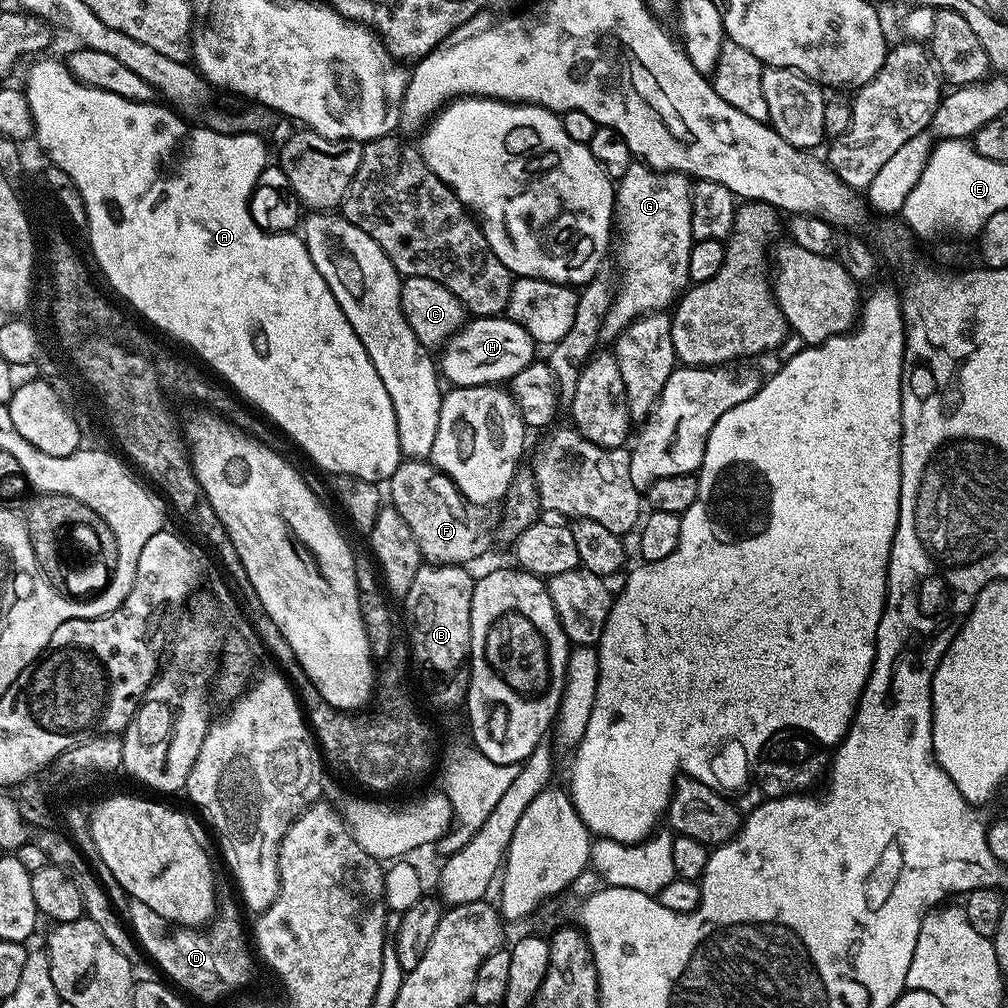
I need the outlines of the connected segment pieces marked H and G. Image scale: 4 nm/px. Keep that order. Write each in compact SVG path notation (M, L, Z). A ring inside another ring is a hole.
M507 315L477 316L469 319L443 345L439 353L441 356L438 356L438 371L453 388L473 388L483 384L500 386L511 382L518 370L526 370L526 366L530 366L537 359L536 351L538 345L531 334L522 330L518 322L508 319Z
M634 162L630 166L630 170L626 170L626 174L615 185L616 189L616 207L614 209L614 224L617 229L620 228L624 233L620 236L620 284L615 285L614 295L612 298L612 305L606 314L606 322L600 331L601 341L612 342L616 337L624 331L626 326L630 326L640 316L648 316L652 312L665 311L669 306L675 305L678 297L689 287L690 281L688 275L690 274L690 250L693 246L692 227L690 226L690 218L692 211L690 210L690 202L692 201L692 186L693 181L685 176L682 172L658 172L655 168L648 167L647 164Z

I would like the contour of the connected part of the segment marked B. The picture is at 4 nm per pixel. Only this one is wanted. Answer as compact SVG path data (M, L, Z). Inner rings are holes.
M421 563L407 596L402 600L412 619L410 647L415 659L444 676L463 673L472 655L470 602L474 598L476 580L468 571L467 567L458 564Z

